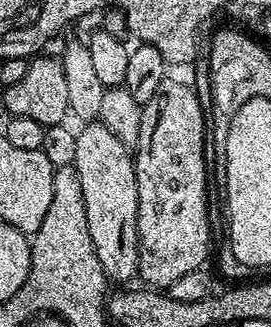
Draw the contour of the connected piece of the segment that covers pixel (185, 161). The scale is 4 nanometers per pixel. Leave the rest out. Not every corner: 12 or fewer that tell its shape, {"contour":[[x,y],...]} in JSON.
{"contour":[[166,79],[135,146],[139,277],[206,264],[207,113]]}

